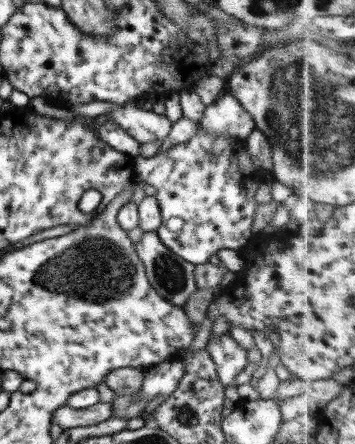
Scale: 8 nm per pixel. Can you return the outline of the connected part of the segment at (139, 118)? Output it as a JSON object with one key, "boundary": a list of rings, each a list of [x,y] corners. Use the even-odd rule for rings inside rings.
{"boundary":[[[123,105],[112,112],[111,120],[121,125],[141,144],[163,140],[172,129],[172,122],[164,115],[150,109],[139,109],[134,105]]]}

